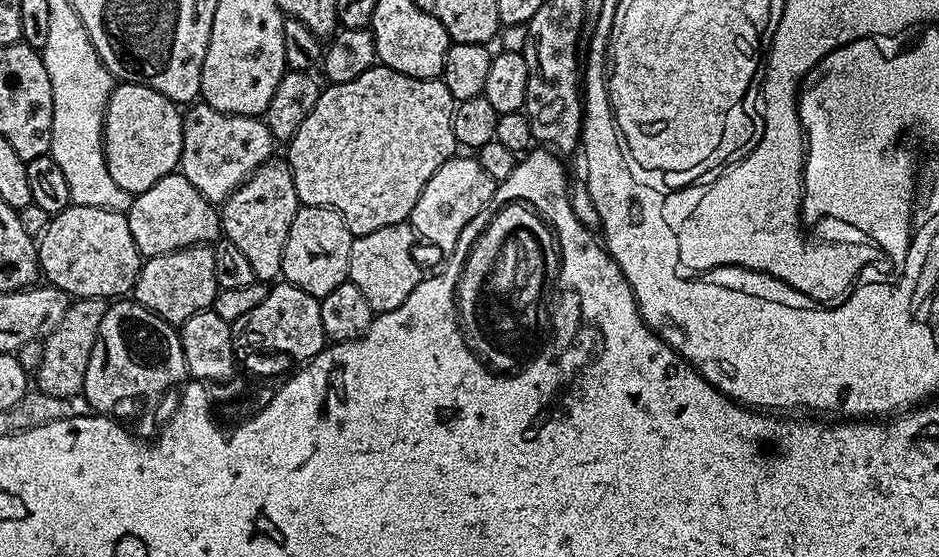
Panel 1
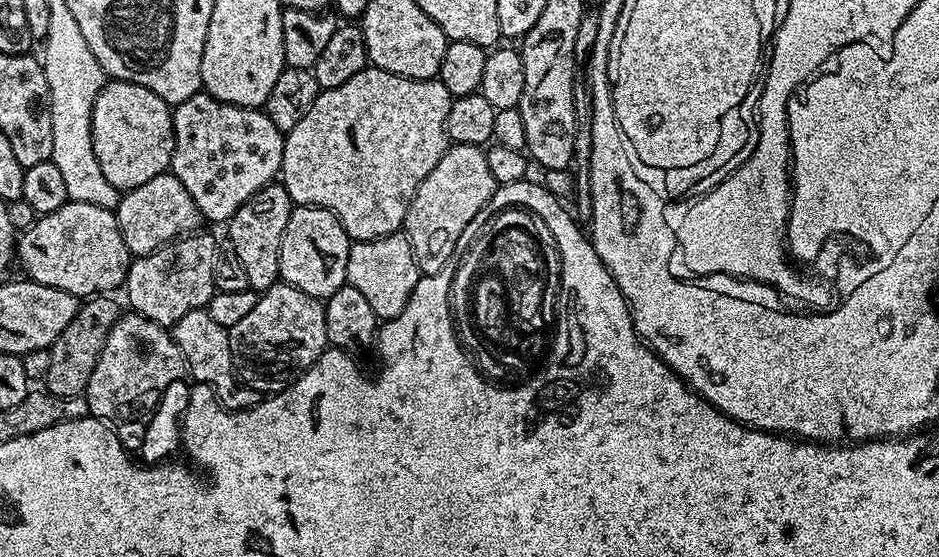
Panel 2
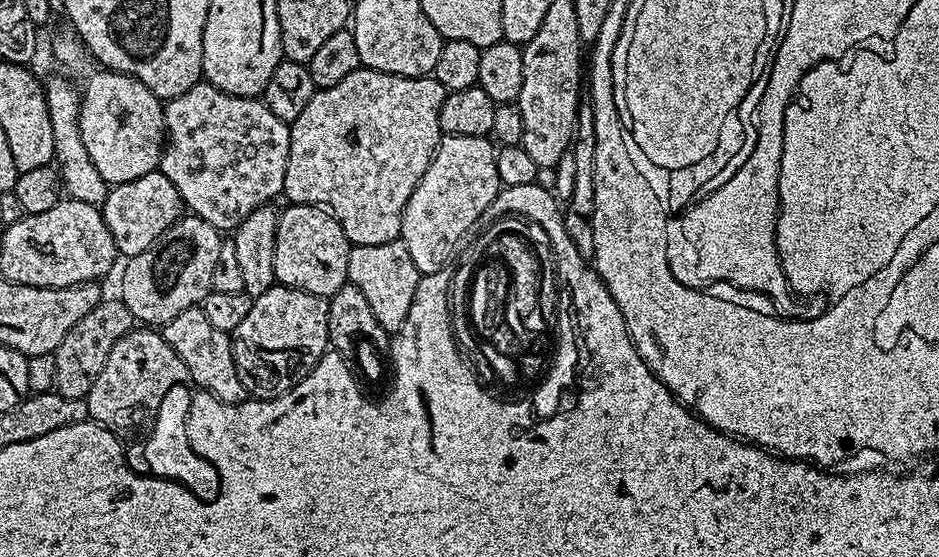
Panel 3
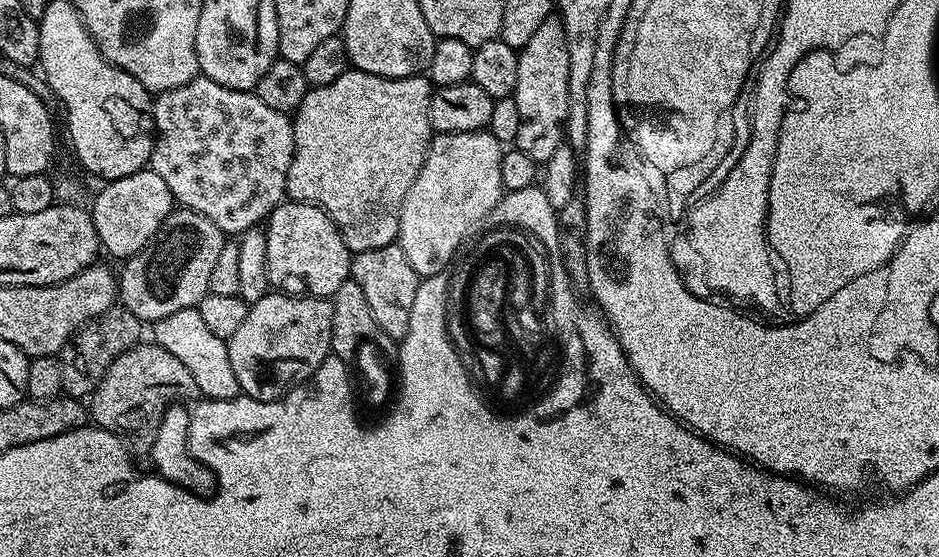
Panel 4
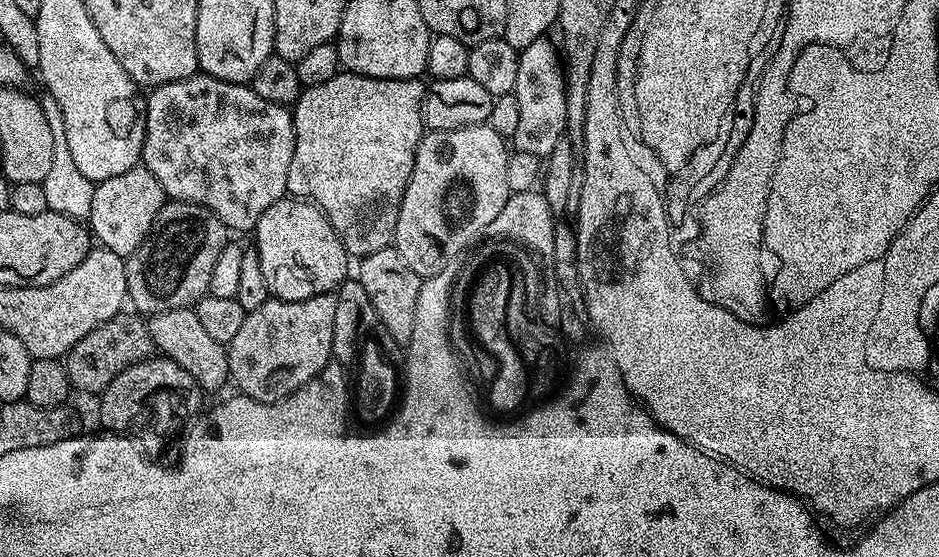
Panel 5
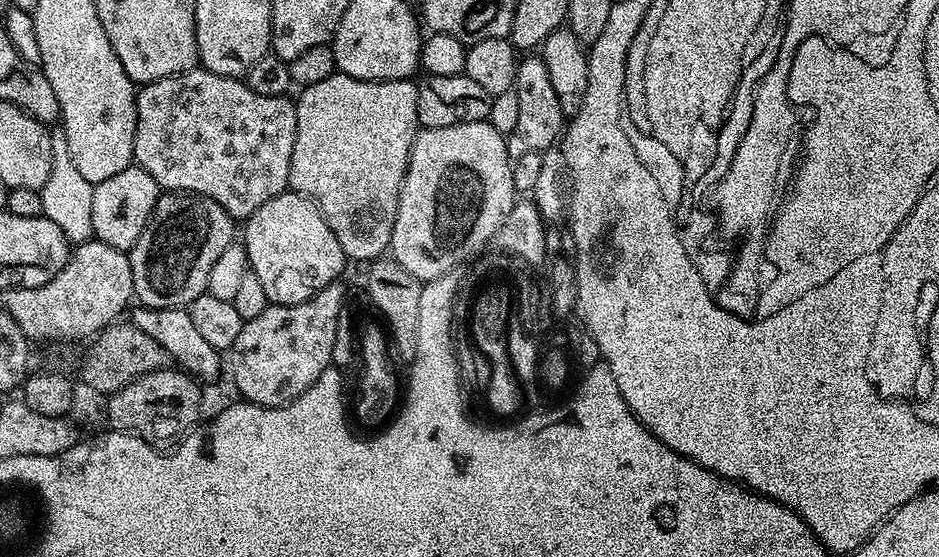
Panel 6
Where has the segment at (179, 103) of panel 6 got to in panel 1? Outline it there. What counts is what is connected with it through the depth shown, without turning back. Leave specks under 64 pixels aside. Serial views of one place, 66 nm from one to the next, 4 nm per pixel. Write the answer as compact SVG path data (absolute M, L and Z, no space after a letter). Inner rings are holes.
M196 102L183 113L182 154L179 173L210 203L223 205L238 186L248 181L256 169L273 159L274 141L267 124L259 116L239 116L214 110L214 106Z

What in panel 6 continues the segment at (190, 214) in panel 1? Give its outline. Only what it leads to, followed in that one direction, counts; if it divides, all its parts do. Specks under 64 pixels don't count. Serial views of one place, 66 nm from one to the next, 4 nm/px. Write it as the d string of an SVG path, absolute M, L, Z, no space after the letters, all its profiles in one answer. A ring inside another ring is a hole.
M139 166L122 170L122 174L114 174L114 178L106 178L106 182L95 185L93 190L93 237L115 248L132 249L142 230L150 222L160 195L162 190L156 185L154 178L150 178L150 174L146 174L146 170Z

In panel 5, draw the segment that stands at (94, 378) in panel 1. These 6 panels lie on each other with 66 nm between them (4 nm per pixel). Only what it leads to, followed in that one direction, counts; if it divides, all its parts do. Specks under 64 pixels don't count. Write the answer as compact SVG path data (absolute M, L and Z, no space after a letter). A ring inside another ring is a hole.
M156 354L122 370L122 374L99 393L100 420L112 434L153 432L156 436L164 436L174 431L183 420L191 421L201 411L200 396L202 389L198 382L194 382L178 362Z

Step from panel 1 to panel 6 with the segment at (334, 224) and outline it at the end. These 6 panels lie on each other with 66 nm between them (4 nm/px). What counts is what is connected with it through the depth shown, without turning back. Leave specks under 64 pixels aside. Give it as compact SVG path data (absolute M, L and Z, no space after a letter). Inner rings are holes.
M279 192L266 206L258 206L243 225L242 236L243 232L249 269L258 274L269 304L306 302L318 290L341 279L340 271L346 265L342 246L338 246L320 207L299 192Z

